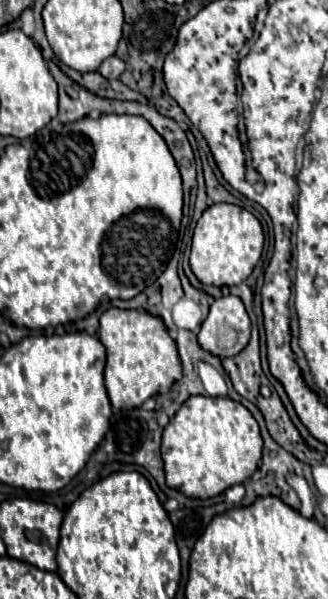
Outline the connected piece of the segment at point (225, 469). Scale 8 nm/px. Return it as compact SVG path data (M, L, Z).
M190 396L162 434L166 484L190 498L212 498L254 474L262 456L262 438L254 416L232 398Z

